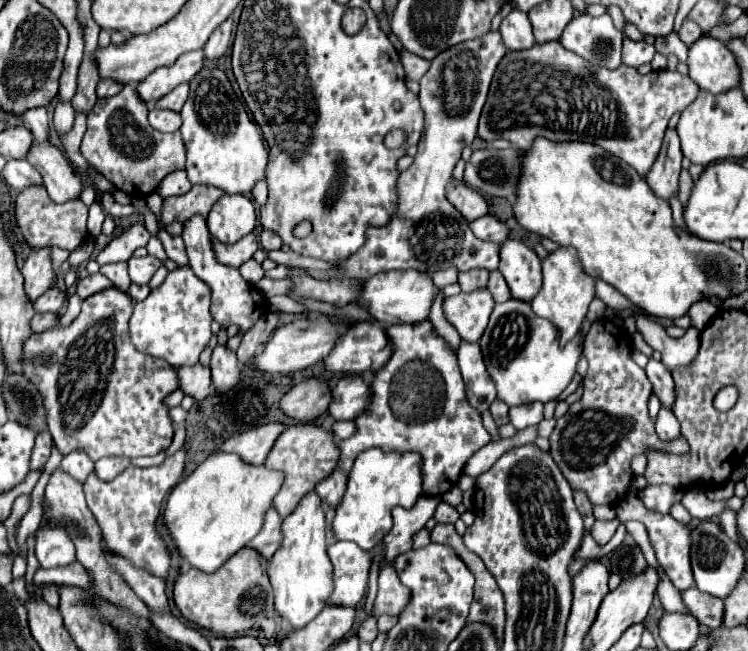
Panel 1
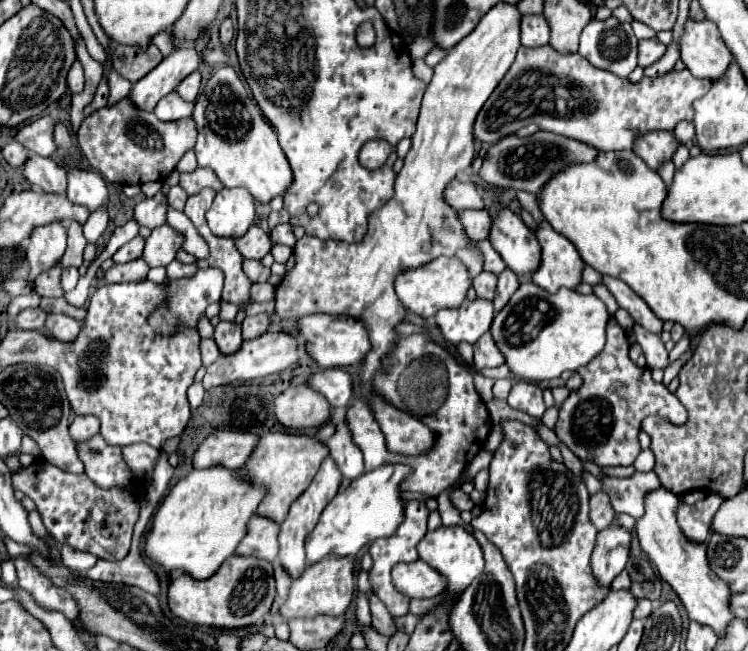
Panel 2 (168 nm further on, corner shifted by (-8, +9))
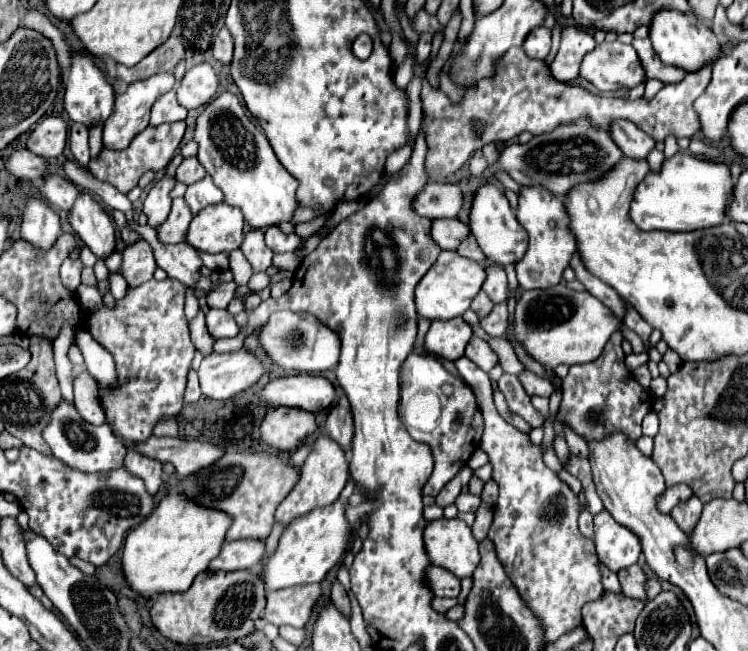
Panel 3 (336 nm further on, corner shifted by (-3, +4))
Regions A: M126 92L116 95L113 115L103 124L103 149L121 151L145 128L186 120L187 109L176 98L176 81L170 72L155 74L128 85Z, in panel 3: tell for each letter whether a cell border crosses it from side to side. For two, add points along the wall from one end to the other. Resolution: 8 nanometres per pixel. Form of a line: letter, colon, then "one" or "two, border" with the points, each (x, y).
A: two, border (174, 88), (163, 93), (152, 104), (149, 110), (150, 126)

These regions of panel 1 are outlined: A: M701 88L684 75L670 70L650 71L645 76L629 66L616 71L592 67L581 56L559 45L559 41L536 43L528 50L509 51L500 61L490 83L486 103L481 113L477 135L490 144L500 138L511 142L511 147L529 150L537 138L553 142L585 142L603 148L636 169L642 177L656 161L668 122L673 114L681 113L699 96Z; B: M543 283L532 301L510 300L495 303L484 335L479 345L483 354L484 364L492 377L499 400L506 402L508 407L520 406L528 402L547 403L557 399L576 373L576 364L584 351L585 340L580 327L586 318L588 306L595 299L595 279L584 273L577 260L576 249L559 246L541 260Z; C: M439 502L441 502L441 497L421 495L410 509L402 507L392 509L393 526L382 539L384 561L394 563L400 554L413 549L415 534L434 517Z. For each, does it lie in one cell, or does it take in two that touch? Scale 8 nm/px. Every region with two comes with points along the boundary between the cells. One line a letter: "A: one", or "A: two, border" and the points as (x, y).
A: one
B: two, border (530, 301), (531, 308), (558, 329), (562, 342), (579, 331)
C: one

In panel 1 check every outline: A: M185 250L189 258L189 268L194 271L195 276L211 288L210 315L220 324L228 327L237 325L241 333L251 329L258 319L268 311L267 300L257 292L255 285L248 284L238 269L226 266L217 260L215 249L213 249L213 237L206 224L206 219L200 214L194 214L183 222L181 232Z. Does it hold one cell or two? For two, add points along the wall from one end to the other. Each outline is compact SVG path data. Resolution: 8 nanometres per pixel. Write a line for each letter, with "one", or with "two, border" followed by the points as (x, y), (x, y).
A: one

